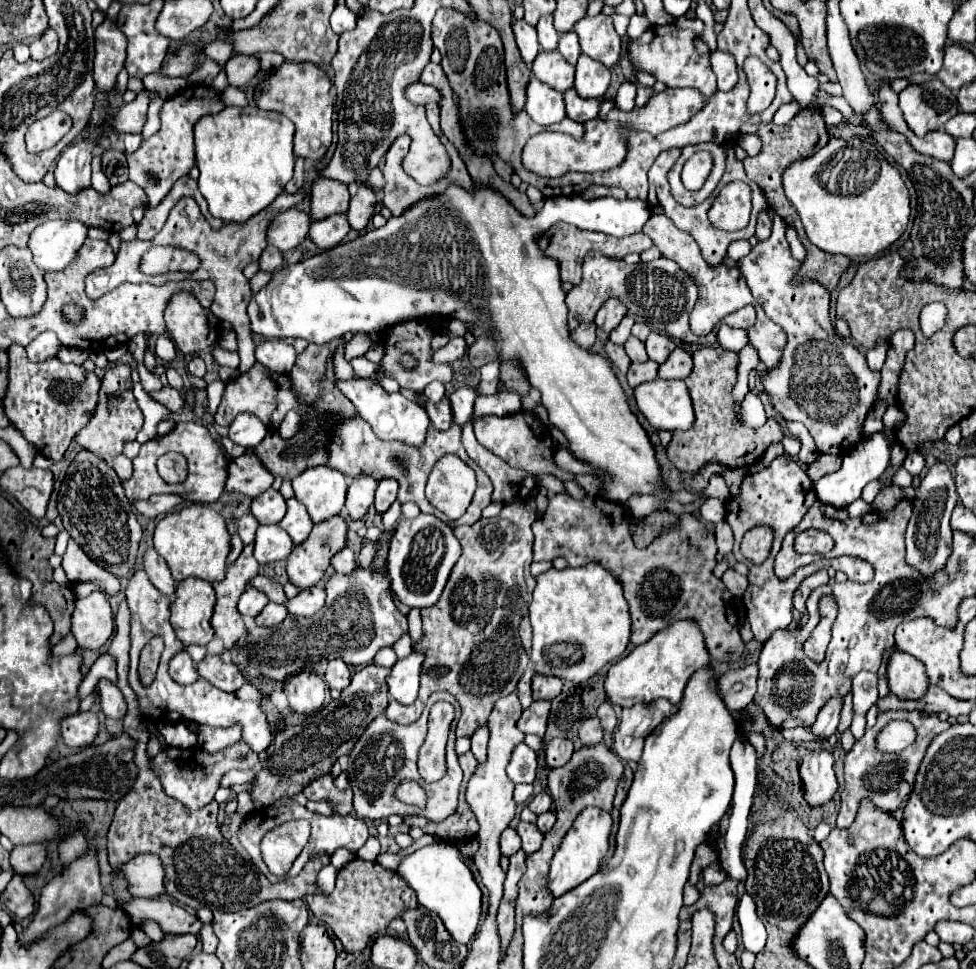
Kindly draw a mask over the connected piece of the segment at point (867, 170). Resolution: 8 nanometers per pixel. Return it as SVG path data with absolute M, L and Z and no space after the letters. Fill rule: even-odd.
M853 136L851 142L843 138L831 138L815 156L791 164L785 170L782 182L787 198L801 216L809 240L829 254L843 254L847 258L875 256L897 242L907 230L909 192L901 180L899 170L891 166L869 140L857 136Z

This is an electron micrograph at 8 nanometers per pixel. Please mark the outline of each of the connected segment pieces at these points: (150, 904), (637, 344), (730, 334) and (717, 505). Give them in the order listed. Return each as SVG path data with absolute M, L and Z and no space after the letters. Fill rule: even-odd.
M133 898L123 910L131 918L133 928L141 926L145 920L153 920L167 934L199 934L203 926L195 912L189 912L167 898Z
M631 336L625 342L625 350L627 350L627 356L631 358L631 362L645 362L645 360L649 360L649 356L645 352L645 344L641 340L637 340L635 336Z
M721 326L717 338L723 348L733 350L733 352L739 352L743 346L749 344L747 330L737 330L737 328L729 328L729 326Z
M721 500L715 502L703 502L701 504L701 516L703 518L713 518L717 522L721 522L725 518L725 504Z

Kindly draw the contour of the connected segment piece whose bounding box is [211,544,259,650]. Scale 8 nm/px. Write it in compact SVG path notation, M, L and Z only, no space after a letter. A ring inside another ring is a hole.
M247 544L239 560L227 570L225 578L213 584L217 592L217 604L211 618L211 626L215 630L215 636L223 640L223 650L235 648L237 642L247 636L247 628L237 610L237 602L239 596L245 592L249 580L257 576L257 570L259 564L253 558L253 544Z

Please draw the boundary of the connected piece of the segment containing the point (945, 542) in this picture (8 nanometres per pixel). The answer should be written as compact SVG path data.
M935 462L935 466L929 468L927 476L921 480L919 488L915 490L913 500L913 516L907 526L907 564L921 570L923 574L937 572L945 566L949 554L951 554L951 526L949 518L957 504L957 492L953 476L943 462Z

